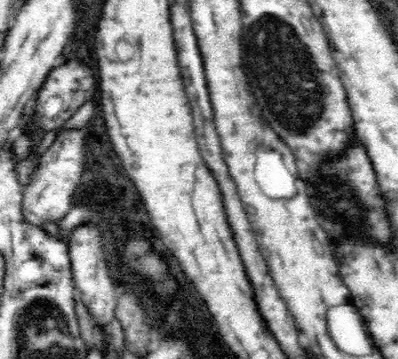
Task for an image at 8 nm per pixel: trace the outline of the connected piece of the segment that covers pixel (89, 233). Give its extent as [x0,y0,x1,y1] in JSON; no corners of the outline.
[70,224,120,323]

